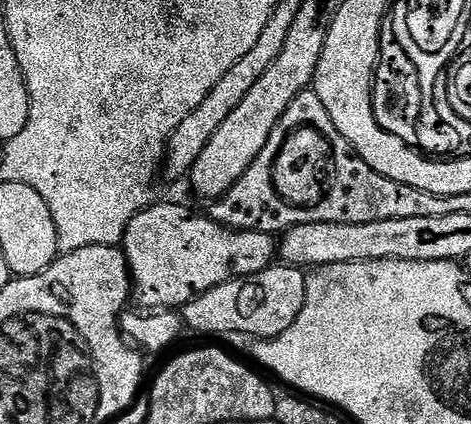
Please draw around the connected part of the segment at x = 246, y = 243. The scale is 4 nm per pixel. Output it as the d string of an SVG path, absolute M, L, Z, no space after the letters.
M156 202L139 212L125 230L121 241L127 269L131 272L134 299L139 299L147 310L179 310L195 296L213 286L242 276L252 276L270 268L277 256L277 240L270 232L238 232L218 224L210 215L198 216L179 204Z

